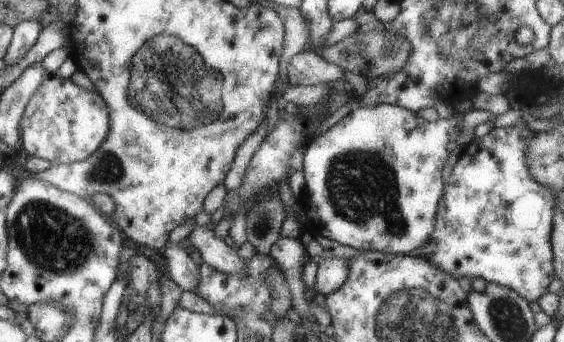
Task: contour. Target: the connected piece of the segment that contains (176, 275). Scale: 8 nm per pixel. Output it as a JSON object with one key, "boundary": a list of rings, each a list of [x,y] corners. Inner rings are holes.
{"boundary":[[[165,244],[162,255],[168,263],[166,276],[179,284],[183,291],[196,293],[195,290],[200,282],[199,266],[192,260],[190,254],[178,245],[166,248]]]}

